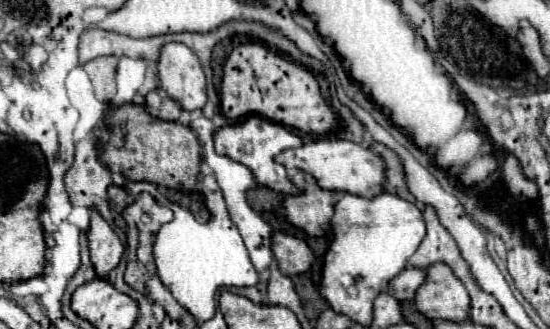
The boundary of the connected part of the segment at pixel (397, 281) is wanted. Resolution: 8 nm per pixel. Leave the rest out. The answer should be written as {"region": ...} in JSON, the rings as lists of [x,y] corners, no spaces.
{"region":[[[406,267],[400,275],[396,275],[390,281],[388,293],[396,299],[412,299],[416,289],[424,283],[426,271],[424,269],[414,269],[414,267]]]}

